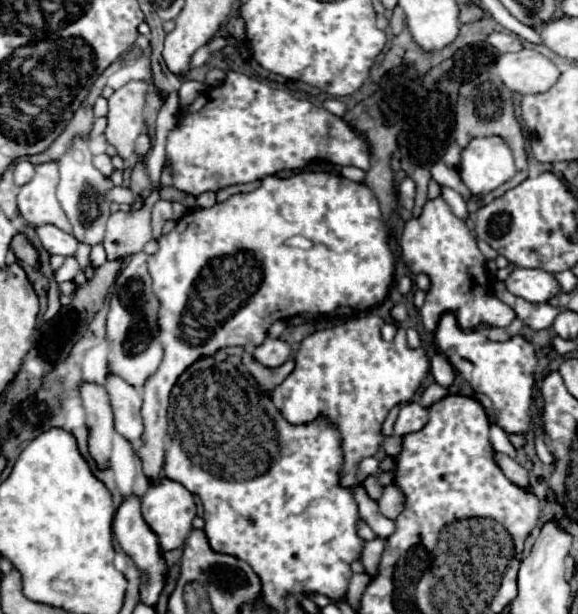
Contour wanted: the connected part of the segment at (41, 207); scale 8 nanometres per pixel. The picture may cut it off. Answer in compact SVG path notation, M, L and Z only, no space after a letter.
M45 162L35 166L33 180L21 186L17 196L19 212L29 226L39 228L45 224L53 224L63 232L71 232L71 224L55 196L57 182L59 182L57 162Z

